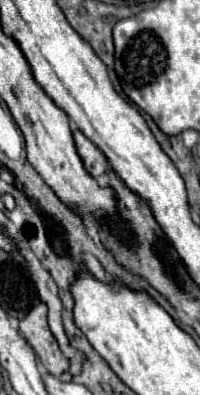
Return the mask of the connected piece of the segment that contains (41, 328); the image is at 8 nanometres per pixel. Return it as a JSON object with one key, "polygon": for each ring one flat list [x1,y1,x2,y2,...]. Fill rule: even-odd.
{"polygon":[[38,303,22,321,20,321,20,335,26,339,26,343,34,349,44,369,60,377,64,371,68,371,68,359,62,355,54,335,48,327,48,309,44,303]]}

